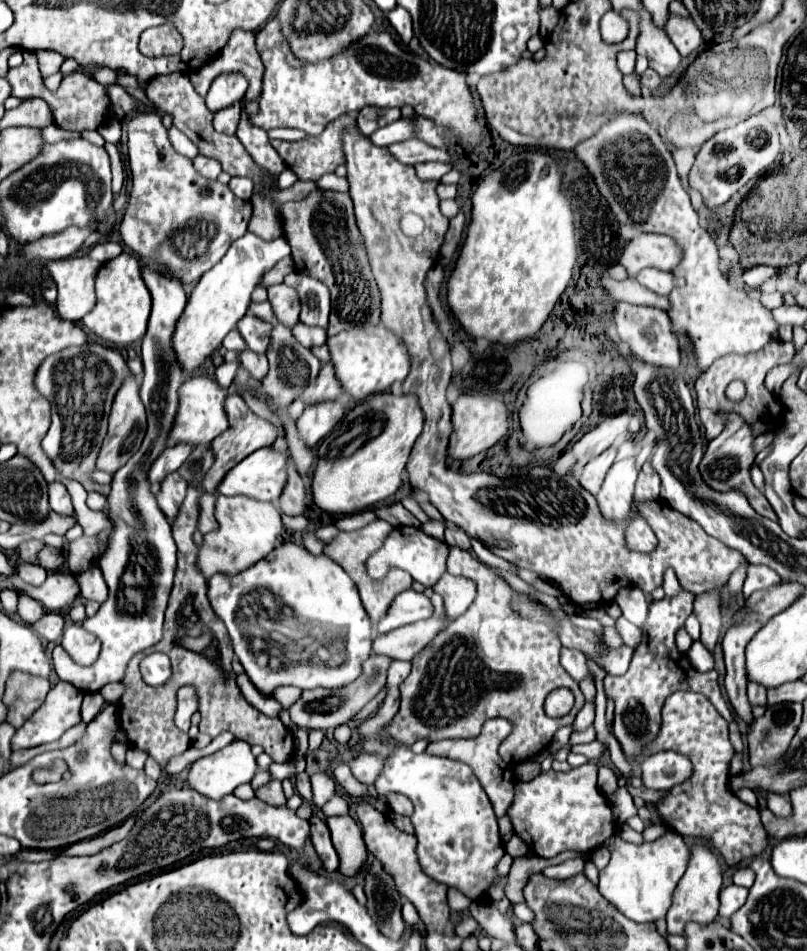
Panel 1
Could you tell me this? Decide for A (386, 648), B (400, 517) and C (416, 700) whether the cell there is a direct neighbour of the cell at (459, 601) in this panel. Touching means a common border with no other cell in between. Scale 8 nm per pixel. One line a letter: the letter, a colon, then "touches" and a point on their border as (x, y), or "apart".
A: touches (443, 607)
B: apart
C: touches (475, 592)

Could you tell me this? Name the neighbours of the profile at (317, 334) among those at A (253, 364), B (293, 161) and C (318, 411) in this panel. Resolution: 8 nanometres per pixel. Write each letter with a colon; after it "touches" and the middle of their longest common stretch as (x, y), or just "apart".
A: apart
B: apart
C: apart

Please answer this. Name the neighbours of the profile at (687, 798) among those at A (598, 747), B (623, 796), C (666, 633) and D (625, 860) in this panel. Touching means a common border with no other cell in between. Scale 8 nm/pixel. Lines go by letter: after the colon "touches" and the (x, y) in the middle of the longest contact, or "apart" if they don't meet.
A: apart
B: apart
C: touches (662, 708)
D: touches (675, 831)

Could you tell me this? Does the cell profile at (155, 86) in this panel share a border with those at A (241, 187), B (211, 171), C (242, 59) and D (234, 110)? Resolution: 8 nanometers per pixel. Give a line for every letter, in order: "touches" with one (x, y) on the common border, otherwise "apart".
A: touches (244, 176)
B: touches (214, 159)
C: touches (194, 87)
D: touches (219, 131)

